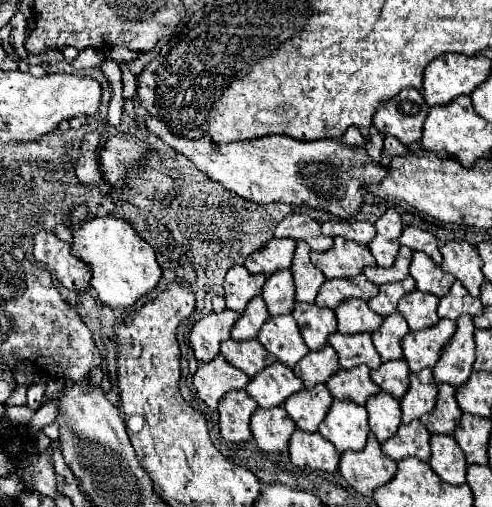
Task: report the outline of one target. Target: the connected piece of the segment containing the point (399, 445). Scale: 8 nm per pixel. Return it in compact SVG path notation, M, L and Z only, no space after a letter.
M413 420L411 424L401 424L401 430L397 432L397 436L391 438L389 442L383 442L381 450L389 454L389 458L393 458L395 462L409 458L409 456L429 462L431 458L429 438L431 434L425 428L425 424L421 420Z

